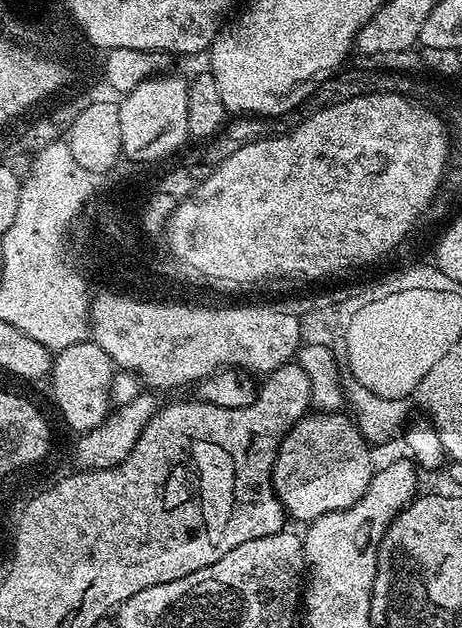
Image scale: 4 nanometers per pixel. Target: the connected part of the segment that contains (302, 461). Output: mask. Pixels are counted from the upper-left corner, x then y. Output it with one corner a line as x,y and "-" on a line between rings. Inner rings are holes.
320,410
298,419
279,441
271,480
284,512
308,523
327,512
343,511
365,493
375,469
370,460
372,444
359,431
350,414

